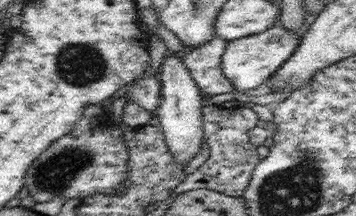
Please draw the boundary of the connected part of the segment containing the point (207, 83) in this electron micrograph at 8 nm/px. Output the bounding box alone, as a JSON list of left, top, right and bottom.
[183,36,235,97]

